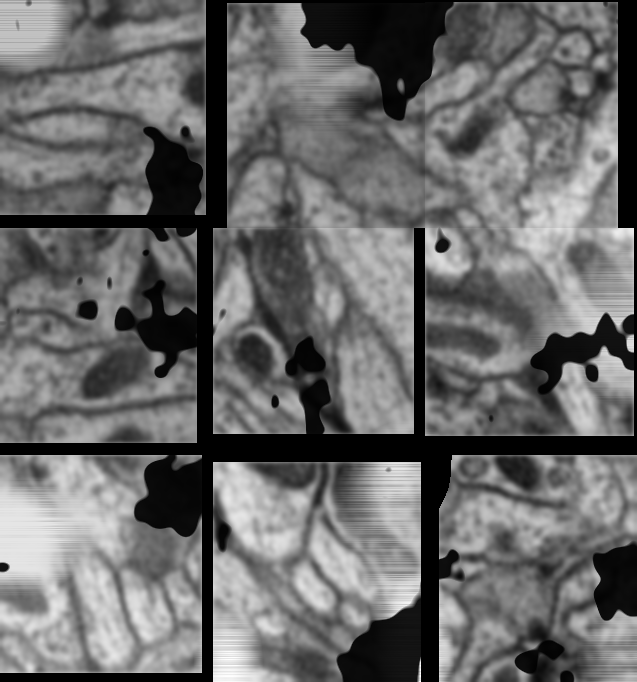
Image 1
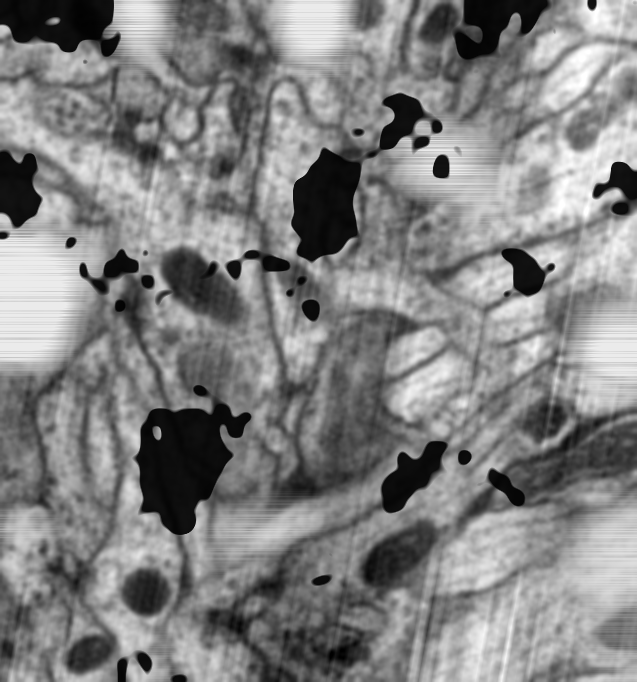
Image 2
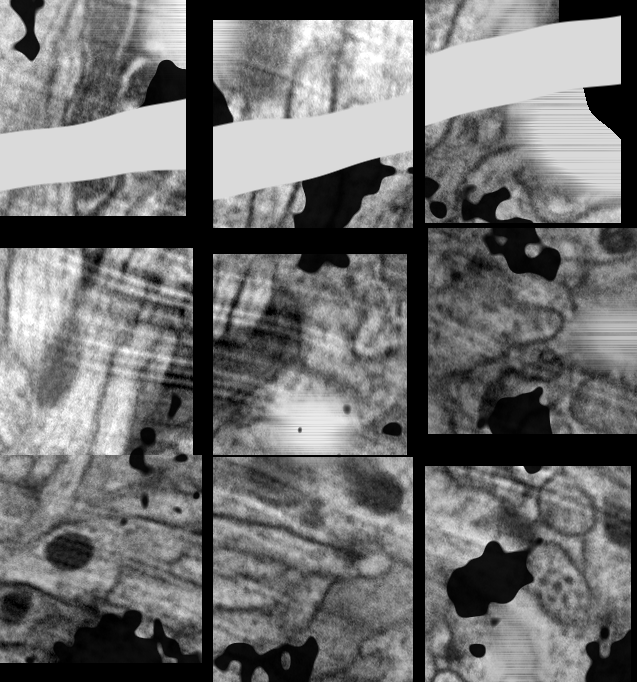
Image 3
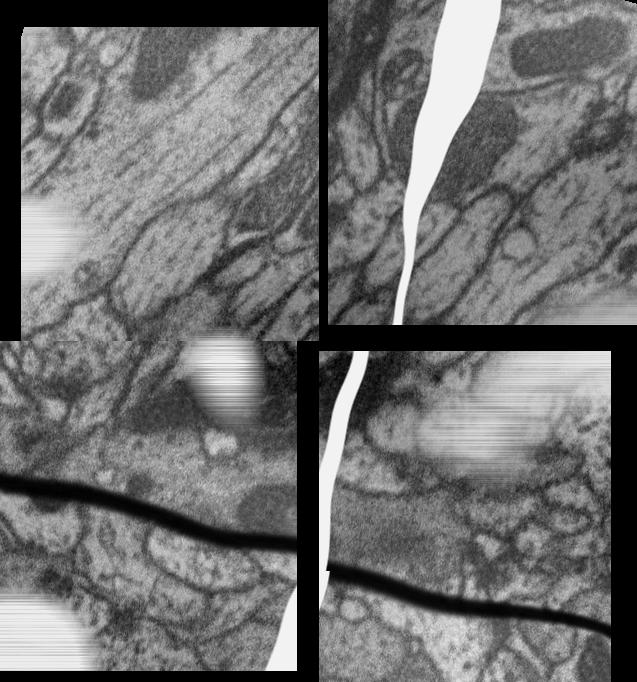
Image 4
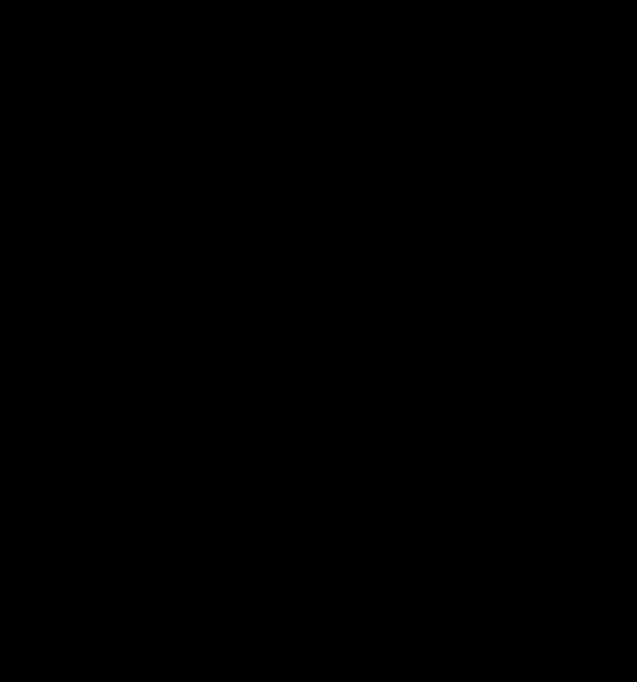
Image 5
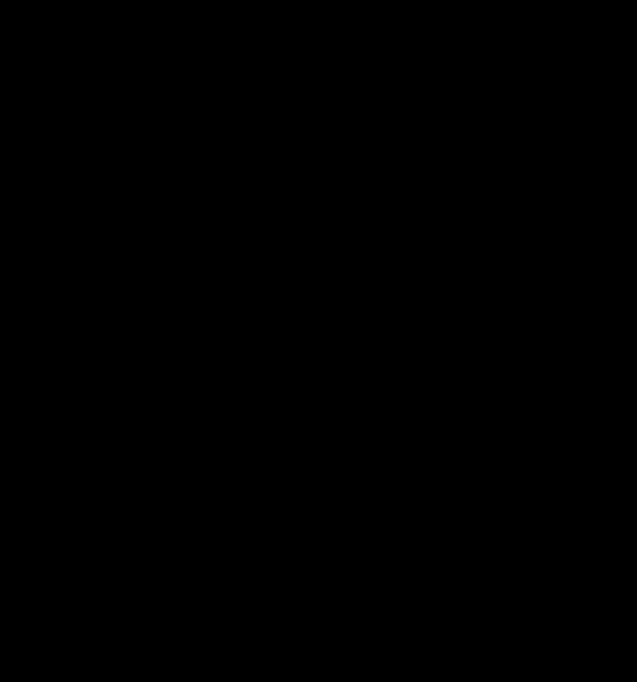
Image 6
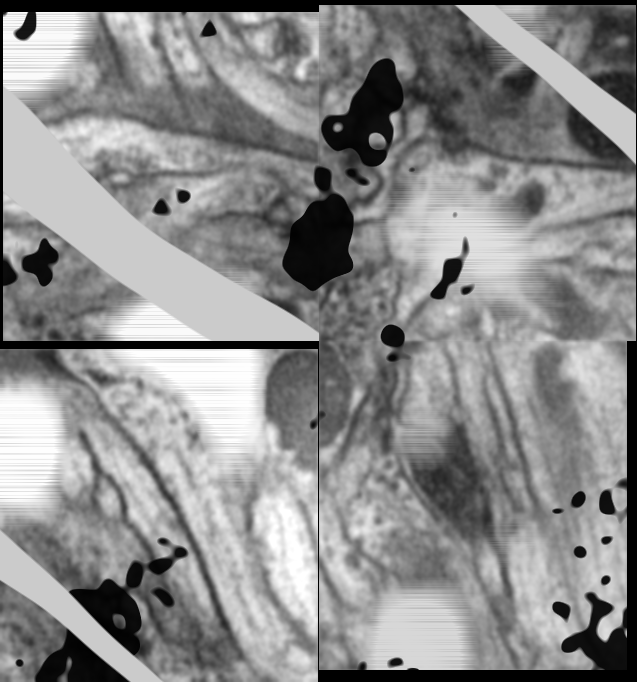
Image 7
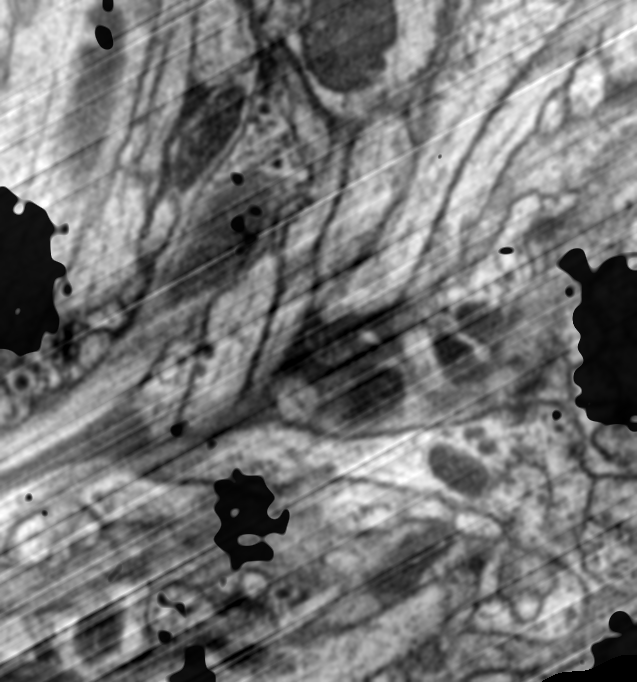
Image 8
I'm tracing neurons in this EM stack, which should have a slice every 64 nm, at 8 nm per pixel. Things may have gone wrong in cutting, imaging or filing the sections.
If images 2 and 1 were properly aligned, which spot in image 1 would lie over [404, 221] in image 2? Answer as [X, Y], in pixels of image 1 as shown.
[45, 270]

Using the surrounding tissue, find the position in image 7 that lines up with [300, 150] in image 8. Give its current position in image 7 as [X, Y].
[354, 508]

